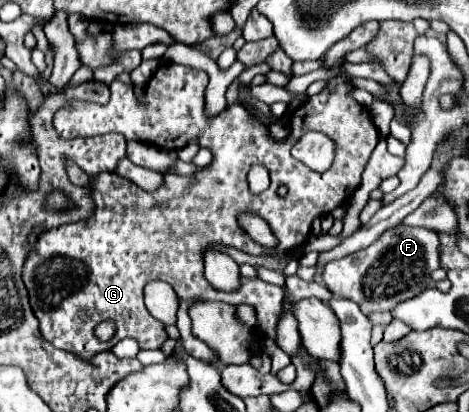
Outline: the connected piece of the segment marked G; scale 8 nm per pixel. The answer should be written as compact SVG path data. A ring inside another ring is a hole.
M164 63L148 81L142 97L134 93L132 85L116 79L110 83L110 103L96 105L76 99L56 111L52 125L62 139L120 133L128 141L138 139L165 150L178 150L196 137L202 147L212 151L214 159L191 176L165 174L164 183L154 191L144 191L118 173L102 173L92 185L96 203L92 219L38 235L24 265L22 279L40 321L40 331L54 347L70 351L82 361L90 361L126 337L134 337L142 349L160 349L168 335L164 323L154 319L144 307L142 291L150 281L170 283L180 301L220 301L236 307L246 303L256 311L256 331L270 339L276 337L284 289L262 279L242 277L242 287L236 293L220 292L204 279L204 253L216 245L236 247L250 255L264 253L264 247L240 229L236 217L242 211L258 213L270 223L280 241L278 251L300 247L310 235L312 221L348 203L358 189L362 171L378 145L378 131L368 111L344 89L328 89L302 103L296 109L294 131L286 139L276 141L268 127L254 121L242 105L234 105L218 117L206 119L206 85L208 75L204 71ZM306 131L322 131L336 143L336 157L324 173L308 169L290 155L292 145ZM256 163L270 171L270 187L260 195L252 195L246 183L248 169ZM280 183L288 187L288 199L276 195ZM262 317L268 317L266 329L262 329ZM100 321L114 321L116 333L112 341L102 343L94 335Z

